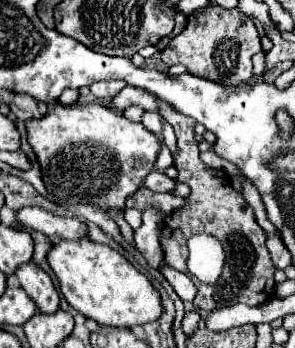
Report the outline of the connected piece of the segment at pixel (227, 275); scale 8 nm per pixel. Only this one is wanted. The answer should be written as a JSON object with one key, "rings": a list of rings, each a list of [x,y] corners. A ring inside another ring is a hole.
{"rings":[[[161,102],[159,112],[171,126],[175,128],[177,136],[177,154],[173,156],[173,166],[179,170],[175,182],[183,182],[191,188],[191,194],[187,196],[187,202],[173,210],[169,218],[163,224],[159,242],[163,248],[163,260],[167,266],[189,274],[187,270],[187,240],[193,234],[211,234],[217,236],[221,242],[227,260],[221,272],[221,278],[217,284],[205,284],[195,280],[197,286],[197,296],[193,300],[193,306],[197,310],[215,310],[231,304],[247,304],[247,306],[259,306],[267,300],[273,298],[275,294],[275,282],[273,282],[273,272],[275,266],[271,262],[271,256],[265,248],[265,232],[259,228],[259,224],[253,218],[253,210],[249,204],[243,200],[243,196],[233,190],[227,174],[223,170],[213,170],[205,162],[199,160],[199,150],[197,150],[197,140],[195,140],[195,120],[187,118],[185,114],[177,112],[171,104]]]}

